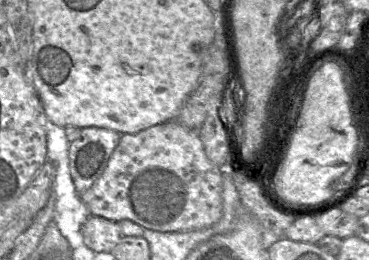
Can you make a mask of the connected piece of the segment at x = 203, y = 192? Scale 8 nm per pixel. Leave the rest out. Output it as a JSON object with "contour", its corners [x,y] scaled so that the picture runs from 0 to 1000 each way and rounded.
{"contour":[[[458,465],[374,512],[328,519],[276,673],[217,762],[255,831],[309,854],[347,842],[390,881],[428,892],[512,892],[564,877],[596,846],[602,688],[602,650],[561,608],[537,508],[480,465]]]}

